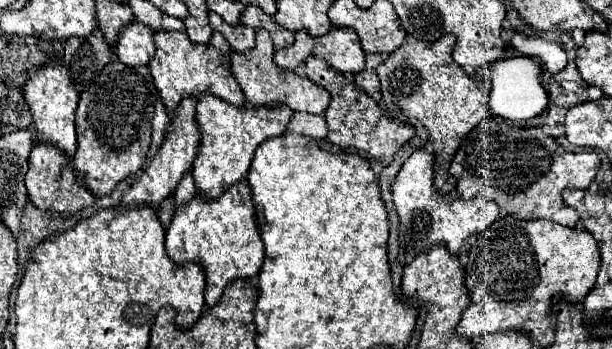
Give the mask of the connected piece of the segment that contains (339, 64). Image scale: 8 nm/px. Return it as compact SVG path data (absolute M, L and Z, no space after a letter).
M332 27L324 37L312 37L308 35L306 31L298 31L296 33L296 41L288 47L282 47L282 49L276 49L274 53L274 63L282 69L296 69L308 55L320 55L324 57L336 71L340 73L358 73L364 69L364 51L360 47L360 39L356 35L354 29L348 29L348 27Z

